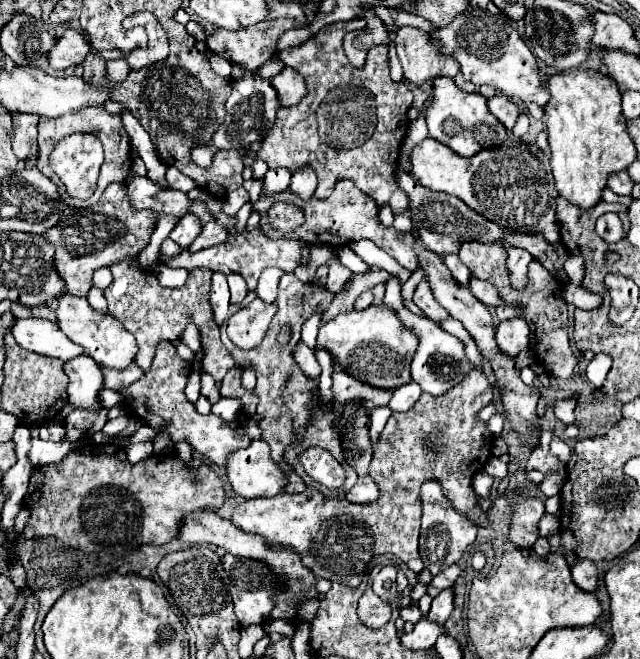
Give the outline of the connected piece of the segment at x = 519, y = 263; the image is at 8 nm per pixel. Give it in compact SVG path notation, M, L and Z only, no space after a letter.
M508 248L508 260L506 260L506 266L512 274L512 284L520 290L526 286L528 278L526 278L526 268L528 264L532 262L532 254L524 248Z

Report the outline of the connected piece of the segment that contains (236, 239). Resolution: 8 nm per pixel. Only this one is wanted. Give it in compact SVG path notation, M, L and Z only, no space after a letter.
M258 228L254 232L242 232L242 234L230 234L230 238L224 244L218 246L210 246L204 248L200 252L188 252L182 250L176 258L172 258L168 262L168 266L176 266L176 268L186 268L186 270L194 270L194 268L208 268L212 272L220 270L224 274L230 272L238 272L244 276L248 290L254 292L256 290L256 282L262 274L262 270L266 266L276 266L284 272L294 272L294 268L300 264L302 260L302 246L298 240L270 240L266 238Z

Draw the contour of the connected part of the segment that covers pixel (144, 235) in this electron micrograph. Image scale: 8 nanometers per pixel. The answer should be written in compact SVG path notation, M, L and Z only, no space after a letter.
M112 182L92 208L66 208L62 220L40 236L54 246L54 270L64 280L68 292L86 296L88 286L92 286L92 272L146 248L156 220L158 214L152 210L134 210L128 202L124 184Z

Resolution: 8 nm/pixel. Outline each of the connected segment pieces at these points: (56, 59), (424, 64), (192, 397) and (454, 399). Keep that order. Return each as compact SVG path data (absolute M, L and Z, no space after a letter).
M64 30L60 38L56 38L54 48L48 52L48 64L54 70L66 70L68 66L80 66L88 54L88 40L76 30Z
M412 26L398 28L396 52L404 68L404 80L412 86L430 84L438 76L454 78L460 70L452 56L436 54L436 46L428 42L428 36Z
M194 370L194 372L188 376L185 395L193 404L198 400L198 396L200 396L200 372L198 372L198 370Z
M472 370L468 376L450 388L442 396L422 394L420 400L410 408L408 412L394 412L386 428L380 436L380 442L374 446L374 458L370 474L374 482L380 488L380 498L374 504L350 504L346 500L328 500L322 498L322 494L314 488L308 488L302 494L286 494L280 492L272 498L254 498L246 500L232 512L232 524L240 528L246 534L260 534L270 546L284 546L292 548L302 564L312 570L312 574L326 578L330 582L346 584L346 586L358 586L372 564L376 556L382 554L394 554L398 560L402 560L408 568L414 572L422 572L424 564L420 560L418 540L422 517L422 502L420 502L420 486L426 480L440 480L442 490L446 498L452 502L452 506L464 514L468 514L476 524L488 526L486 514L480 512L476 506L476 494L472 490L472 476L484 468L486 460L490 458L490 446L492 436L486 428L486 422L478 418L478 412L490 404L492 400L492 384L482 374L482 370Z

